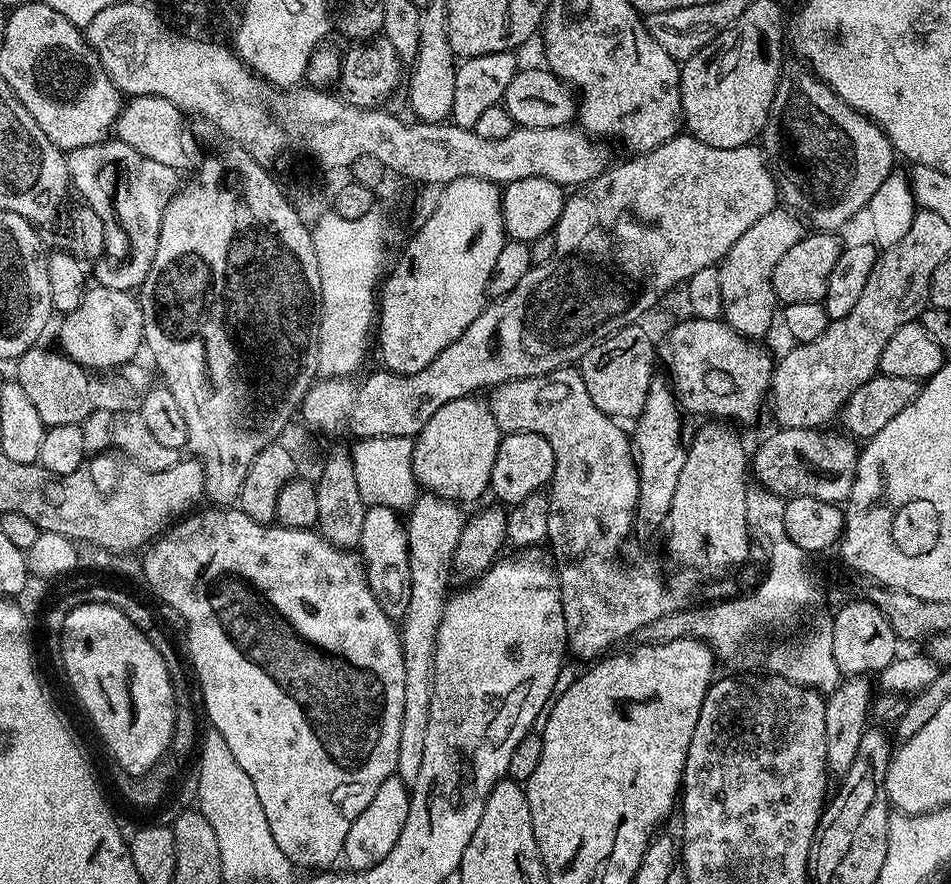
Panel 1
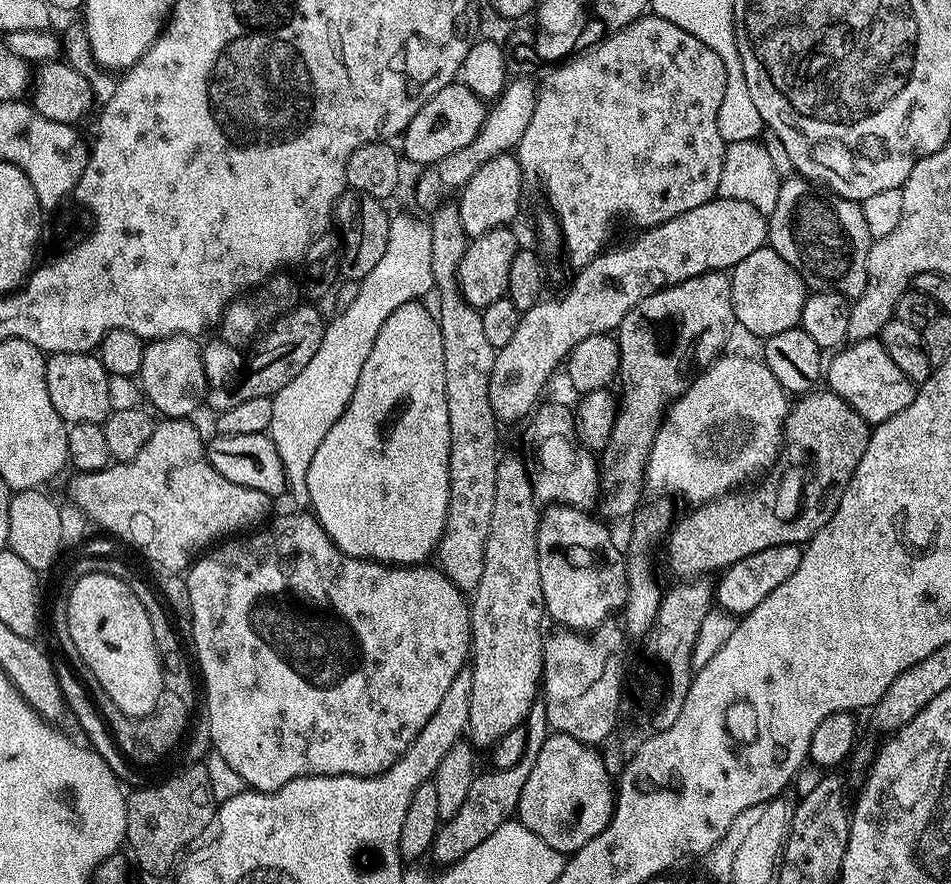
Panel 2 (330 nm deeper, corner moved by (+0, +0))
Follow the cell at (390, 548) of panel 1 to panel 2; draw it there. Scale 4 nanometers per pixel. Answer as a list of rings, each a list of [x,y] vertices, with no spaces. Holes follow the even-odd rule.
[[[420,302],[402,304],[394,310],[378,330],[370,354],[363,363],[362,372],[353,397],[338,422],[326,433],[326,438],[311,459],[306,476],[309,487],[309,505],[327,534],[344,552],[389,563],[423,564],[433,555],[436,541],[443,531],[443,520],[448,500],[448,459],[450,458],[450,414],[446,410],[446,366],[442,354],[442,334],[437,317],[423,308]]]

